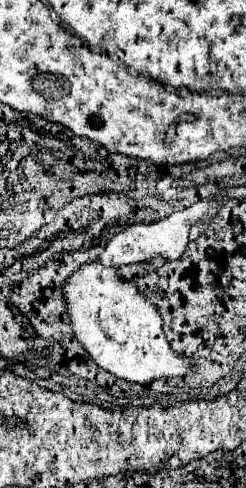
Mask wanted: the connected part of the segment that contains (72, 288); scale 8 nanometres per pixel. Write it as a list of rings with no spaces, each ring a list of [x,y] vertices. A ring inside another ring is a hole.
[[[90,262],[90,264],[82,266],[64,284],[64,294],[66,294],[66,306],[68,306],[68,314],[70,314],[72,328],[74,328],[78,342],[88,350],[90,358],[106,372],[110,372],[122,380],[128,380],[128,382],[148,384],[158,378],[188,376],[196,370],[194,360],[184,358],[170,348],[170,344],[162,332],[160,312],[136,290],[136,286],[132,286],[132,282],[124,282],[122,278],[118,278],[116,270],[112,270],[108,266],[100,266],[98,262]]]

